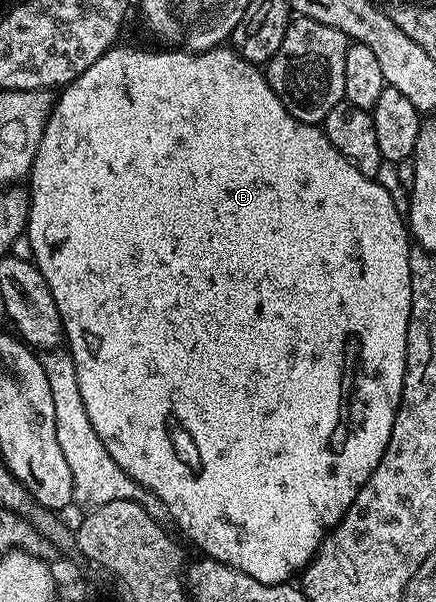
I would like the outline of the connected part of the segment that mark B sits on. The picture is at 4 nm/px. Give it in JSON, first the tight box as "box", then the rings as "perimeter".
{"box":[24,44,412,585],"perimeter":[[[115,44],[113,49],[100,55],[100,59],[96,59],[96,63],[88,67],[88,71],[84,71],[57,94],[54,108],[46,120],[40,147],[34,156],[34,166],[28,174],[30,218],[26,220],[24,237],[25,240],[30,240],[30,249],[34,252],[32,260],[44,275],[52,291],[52,299],[56,299],[56,311],[60,311],[62,316],[64,341],[71,359],[74,360],[76,379],[80,383],[80,399],[84,399],[84,411],[88,411],[88,419],[92,419],[92,427],[96,427],[96,435],[100,435],[100,443],[104,443],[108,455],[112,455],[112,459],[120,463],[122,470],[133,481],[140,483],[162,500],[164,507],[168,507],[170,512],[170,521],[178,524],[177,532],[187,542],[190,540],[196,548],[203,549],[206,552],[203,554],[209,560],[224,563],[228,567],[240,570],[244,575],[252,575],[252,579],[265,585],[280,585],[289,582],[293,578],[290,577],[293,573],[294,576],[301,574],[314,560],[322,540],[340,523],[348,507],[352,507],[360,487],[368,483],[372,471],[376,471],[388,447],[388,439],[392,435],[392,427],[398,414],[398,404],[402,401],[406,374],[406,340],[412,307],[412,238],[403,214],[396,207],[396,203],[392,203],[392,195],[388,195],[388,191],[380,187],[377,179],[360,175],[360,171],[356,171],[356,167],[352,167],[352,163],[348,163],[348,159],[344,159],[344,155],[340,155],[340,151],[332,147],[332,143],[318,125],[309,125],[291,115],[284,107],[284,103],[280,103],[276,91],[272,91],[265,72],[251,61],[245,61],[234,48],[219,47],[206,49],[203,53],[192,53],[181,47],[133,49],[130,45],[122,44]]]}

